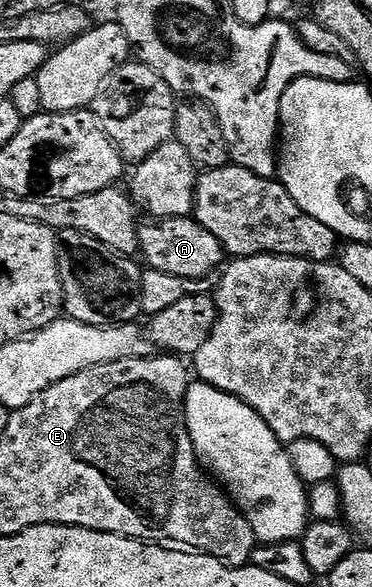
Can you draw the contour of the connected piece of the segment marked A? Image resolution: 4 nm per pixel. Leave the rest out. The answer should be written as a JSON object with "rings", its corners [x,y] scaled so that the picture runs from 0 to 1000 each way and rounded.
{"rings":[[[522,368],[387,375],[374,387],[374,431],[403,457],[444,462],[444,468],[476,468],[503,482],[532,482],[546,472],[570,470],[605,440],[599,416],[551,394]]]}

